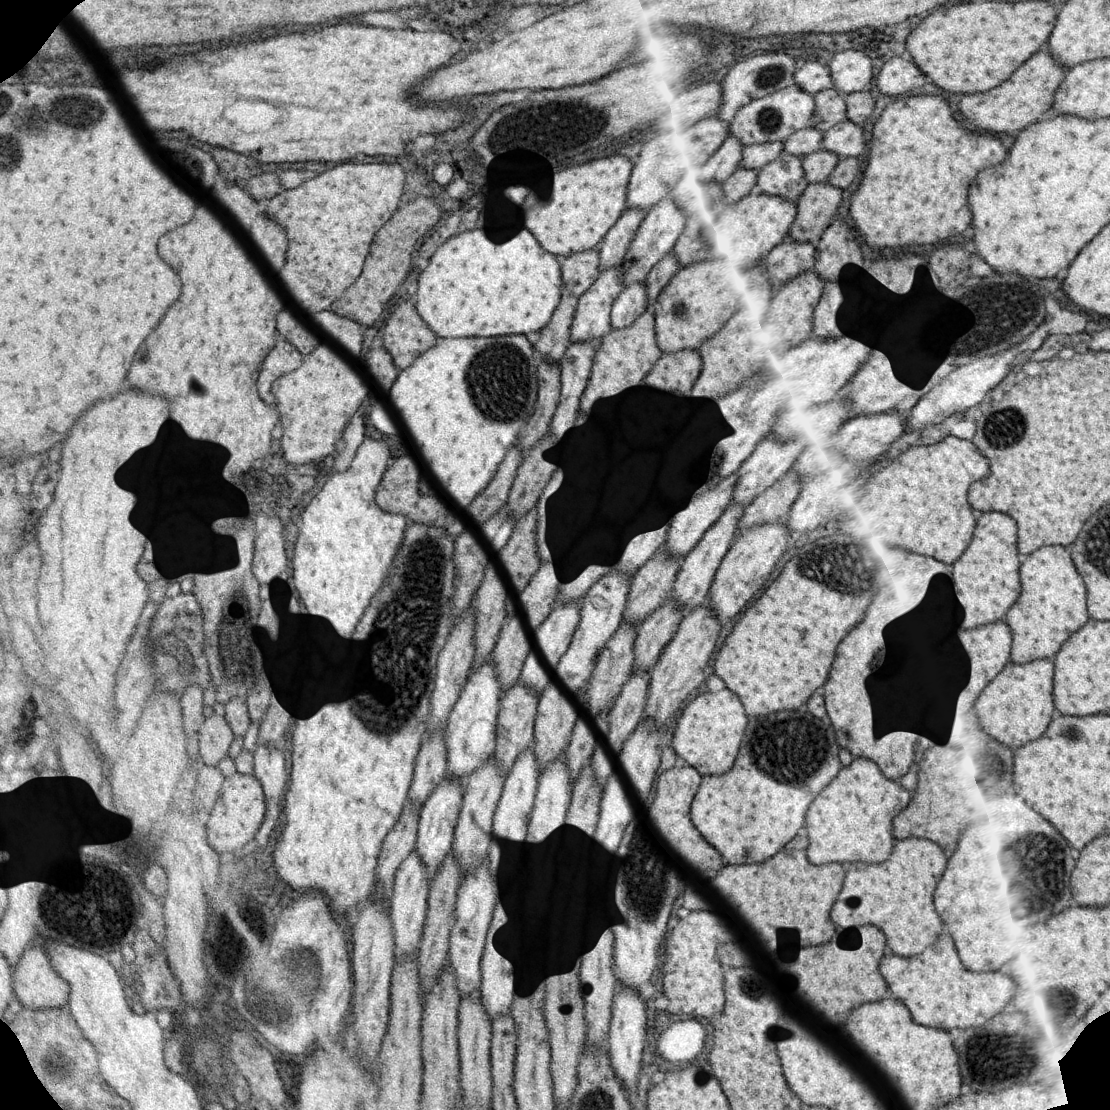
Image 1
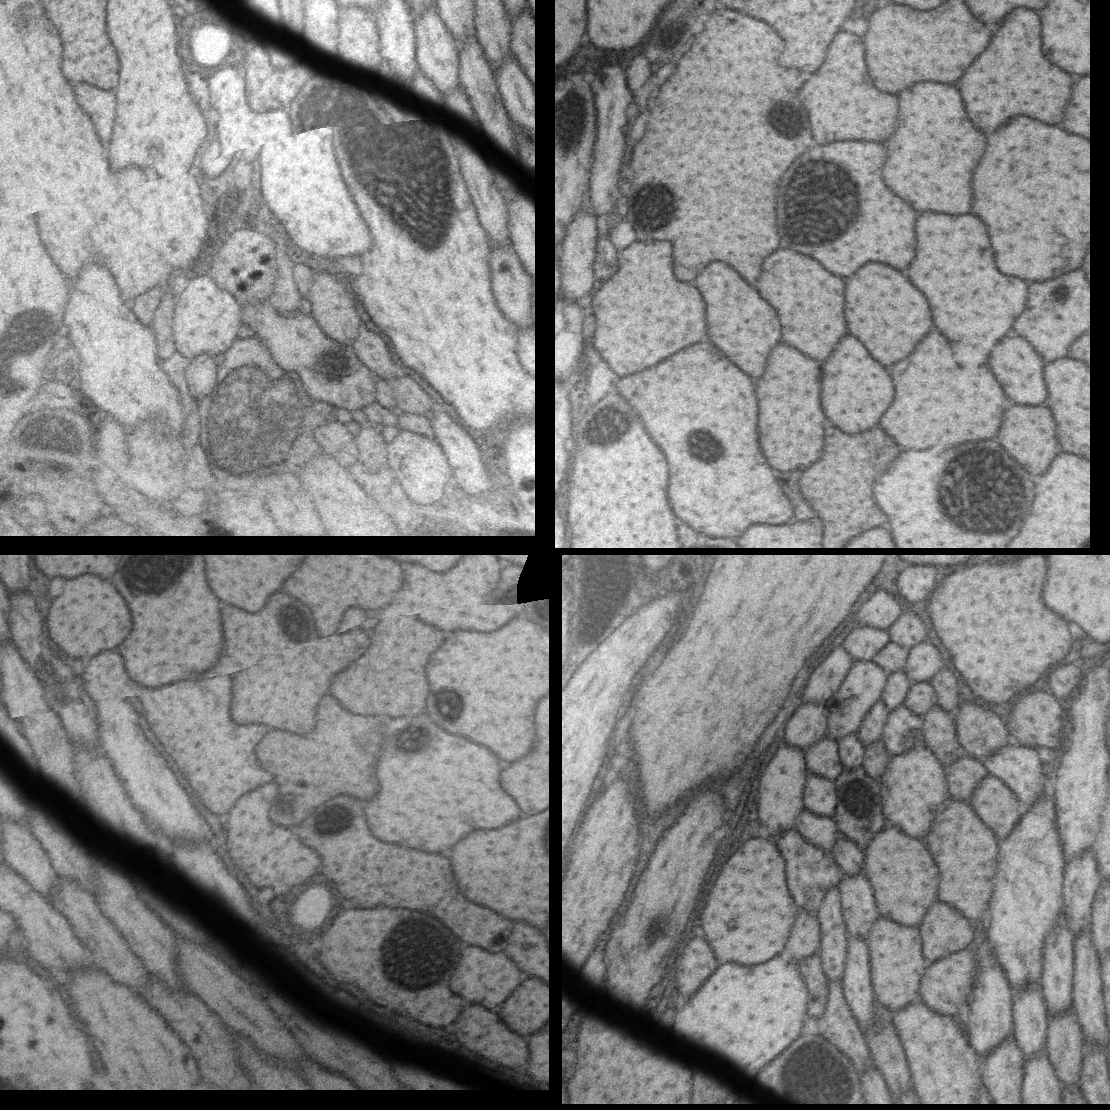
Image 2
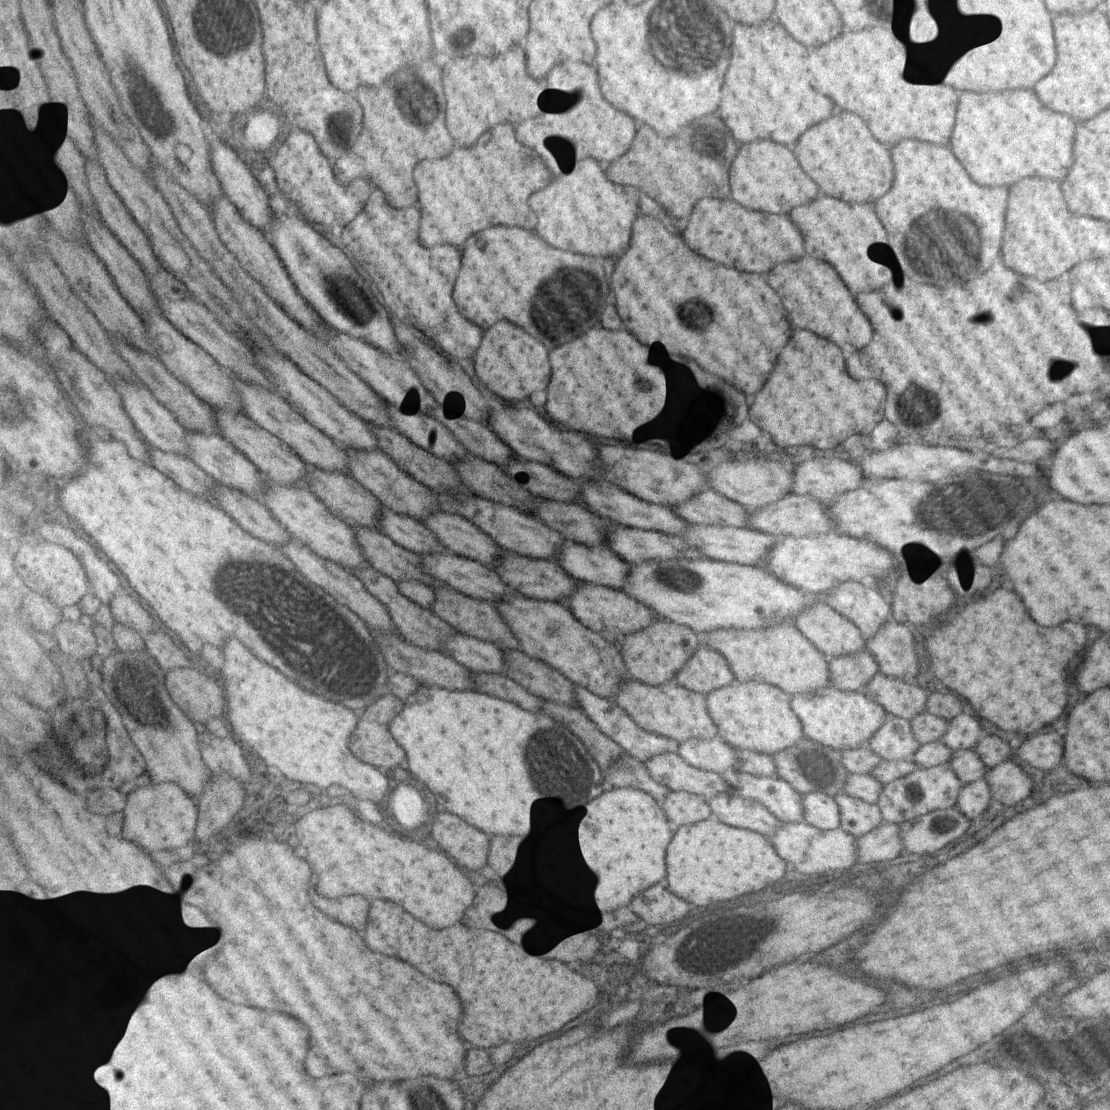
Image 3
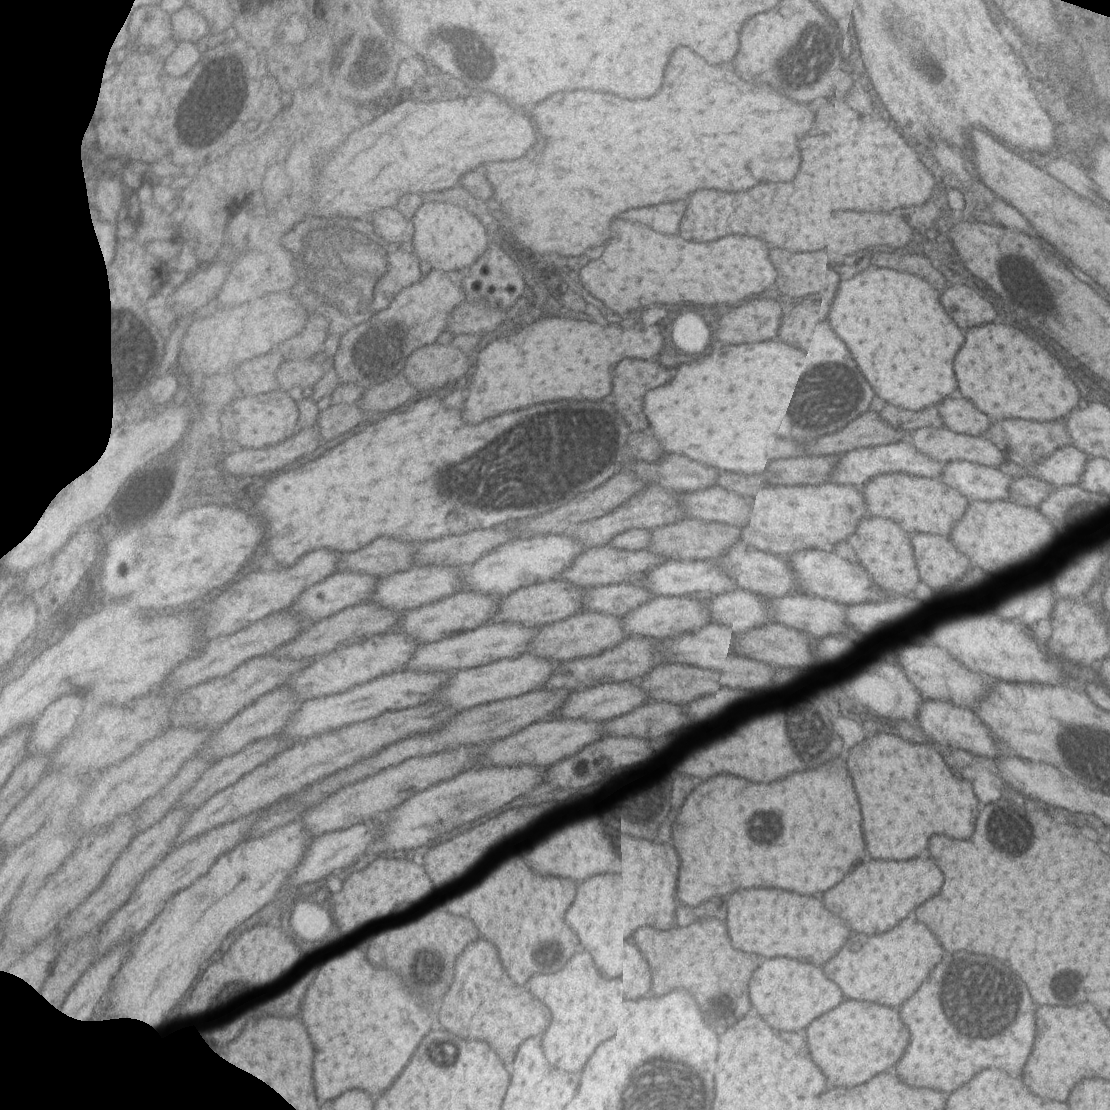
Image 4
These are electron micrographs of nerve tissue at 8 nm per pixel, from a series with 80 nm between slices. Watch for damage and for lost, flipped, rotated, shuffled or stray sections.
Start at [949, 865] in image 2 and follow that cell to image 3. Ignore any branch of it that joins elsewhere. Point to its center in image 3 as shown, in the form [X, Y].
[782, 656]

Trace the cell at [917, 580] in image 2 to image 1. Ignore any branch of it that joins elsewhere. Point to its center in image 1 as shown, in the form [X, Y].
[897, 75]

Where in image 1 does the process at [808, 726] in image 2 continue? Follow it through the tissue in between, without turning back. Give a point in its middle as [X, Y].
[692, 104]

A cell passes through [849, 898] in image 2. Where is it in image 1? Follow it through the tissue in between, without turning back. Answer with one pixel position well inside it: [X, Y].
[630, 302]

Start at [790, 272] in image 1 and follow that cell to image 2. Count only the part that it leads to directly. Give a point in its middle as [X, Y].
[962, 775]

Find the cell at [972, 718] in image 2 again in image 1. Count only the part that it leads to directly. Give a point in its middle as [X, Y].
[839, 257]

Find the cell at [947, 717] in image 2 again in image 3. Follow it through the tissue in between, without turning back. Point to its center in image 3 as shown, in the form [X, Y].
[898, 697]

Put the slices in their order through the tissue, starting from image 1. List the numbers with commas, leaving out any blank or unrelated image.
1, 3, 4, 2

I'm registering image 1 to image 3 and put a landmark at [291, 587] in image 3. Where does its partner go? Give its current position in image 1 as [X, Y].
[424, 658]

